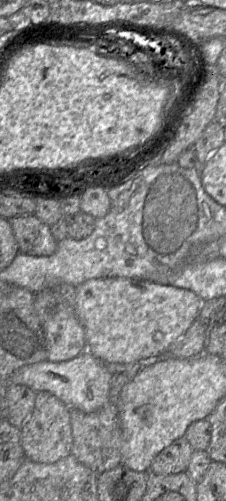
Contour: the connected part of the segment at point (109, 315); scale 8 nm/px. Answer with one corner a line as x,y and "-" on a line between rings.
127,277
92,278
76,287
76,314
85,328
87,351
104,363
148,362
162,356
198,319
202,303
191,290

